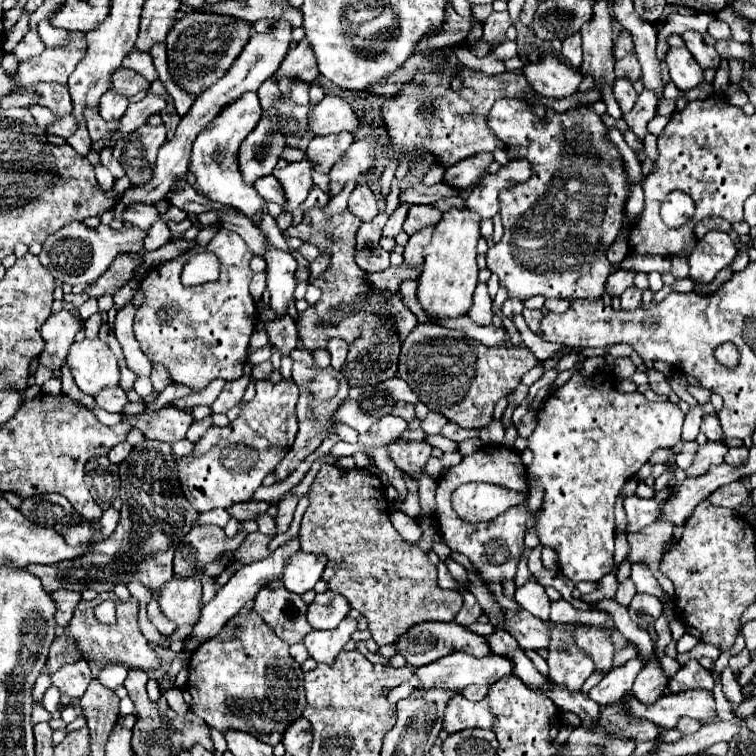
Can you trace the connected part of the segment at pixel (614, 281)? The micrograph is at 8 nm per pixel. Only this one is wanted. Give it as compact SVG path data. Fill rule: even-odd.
M615 270L611 272L611 276L607 278L605 290L609 296L621 296L629 286L633 286L633 276L635 272L631 270Z

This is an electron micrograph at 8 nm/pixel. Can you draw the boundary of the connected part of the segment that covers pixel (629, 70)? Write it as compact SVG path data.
M625 56L615 62L615 76L617 78L629 78L631 82L637 82L641 76L641 68L637 62L637 56Z

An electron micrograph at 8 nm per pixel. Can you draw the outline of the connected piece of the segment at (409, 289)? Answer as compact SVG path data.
M403 280L403 284L399 284L399 290L403 304L417 316L419 324L431 322L427 320L427 312L423 312L423 308L419 308L419 300L415 300L415 292L417 292L417 280Z

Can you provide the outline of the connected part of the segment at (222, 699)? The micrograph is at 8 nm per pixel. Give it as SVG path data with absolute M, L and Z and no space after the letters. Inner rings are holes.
M257 612L247 614L235 614L229 624L219 632L219 636L203 642L189 660L189 680L187 680L189 694L193 696L191 712L195 712L199 718L205 720L207 726L217 728L219 732L225 732L229 728L243 730L253 734L257 740L265 744L279 744L283 732L289 724L293 724L297 718L301 718L301 712L305 708L305 692L303 692L303 670L301 666L291 658L287 642L279 640L275 632L263 622L263 618Z

